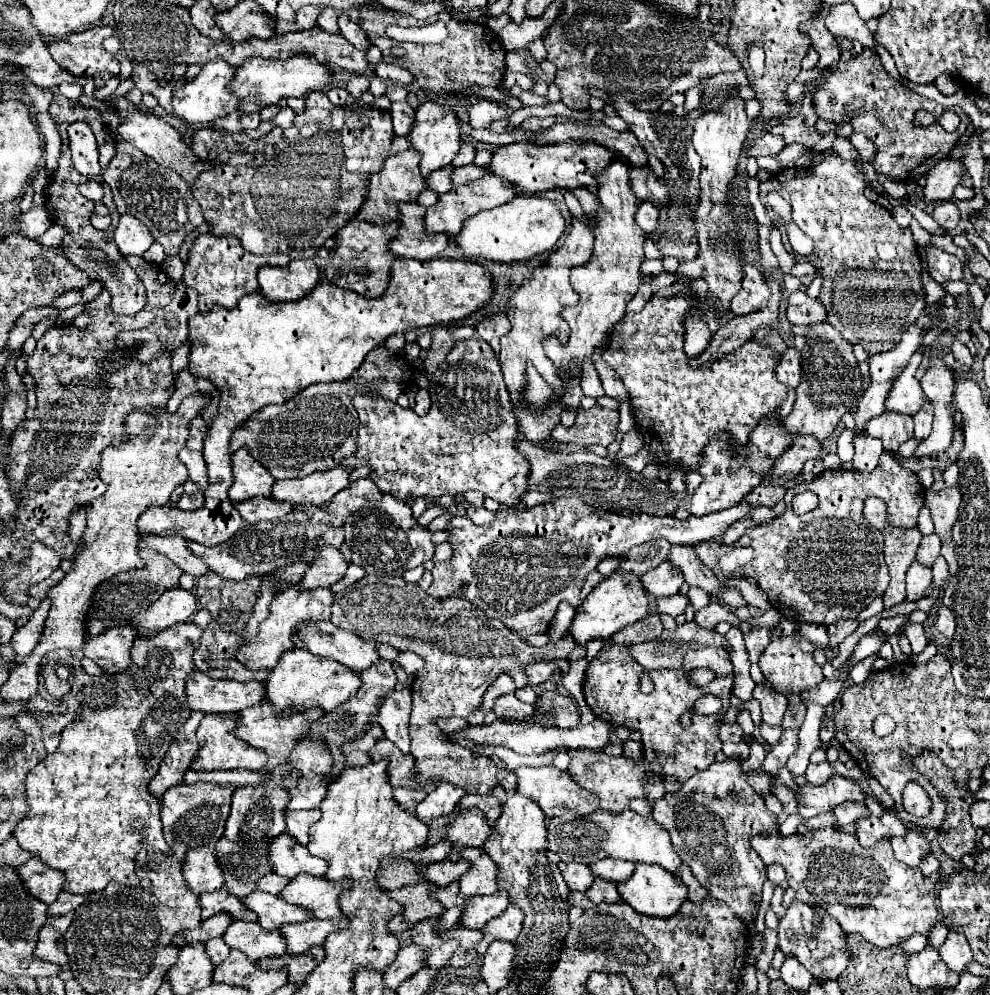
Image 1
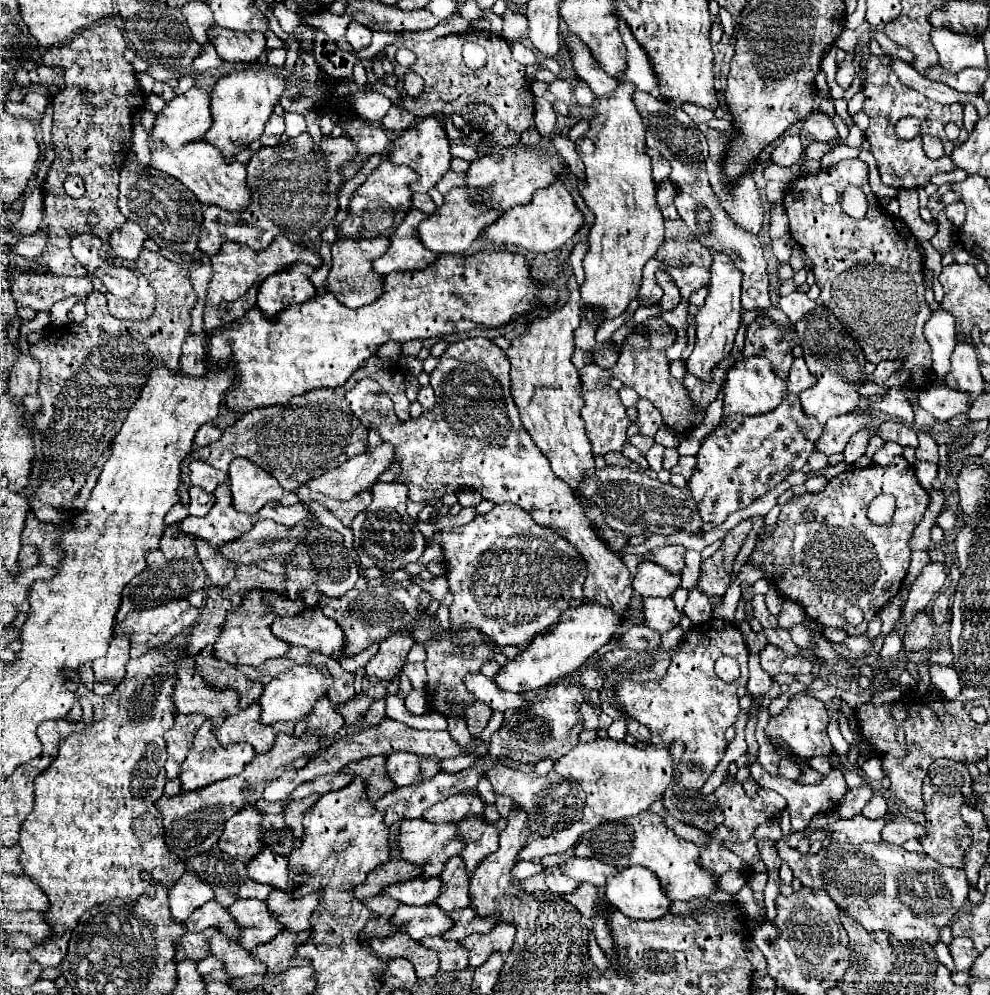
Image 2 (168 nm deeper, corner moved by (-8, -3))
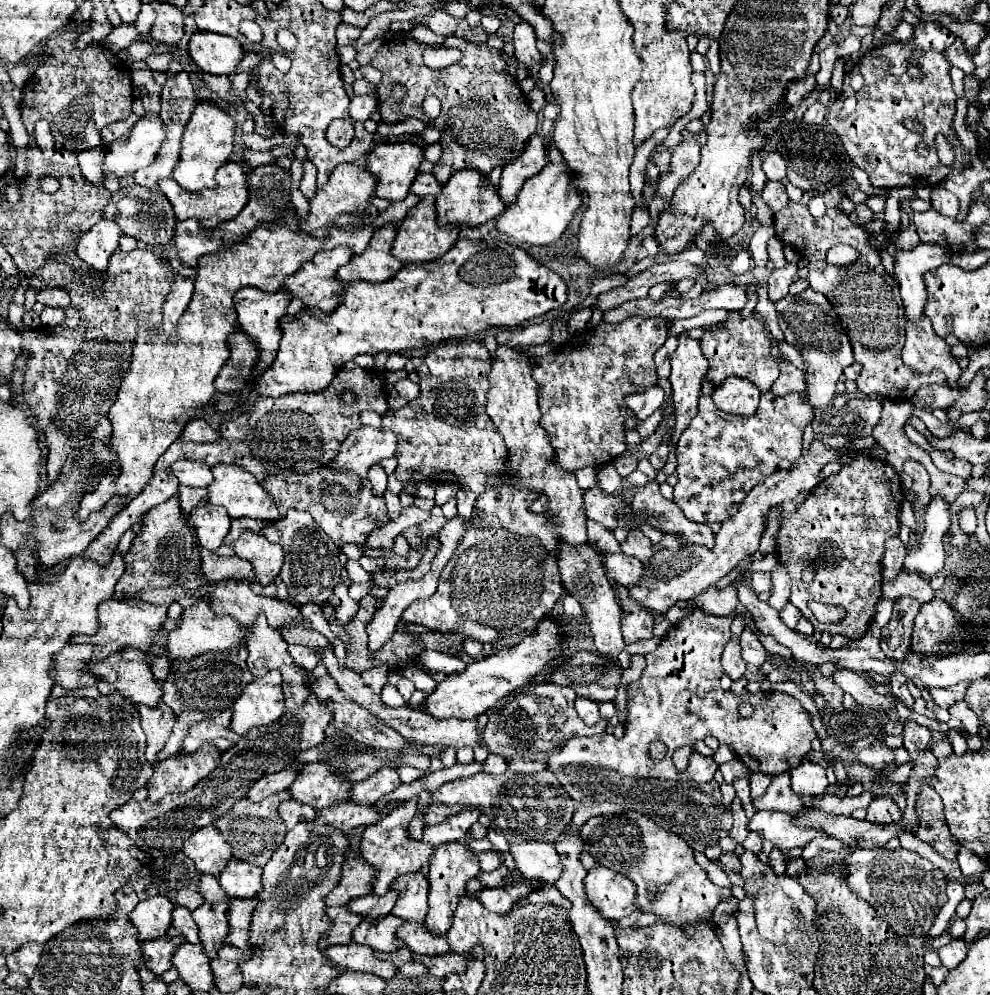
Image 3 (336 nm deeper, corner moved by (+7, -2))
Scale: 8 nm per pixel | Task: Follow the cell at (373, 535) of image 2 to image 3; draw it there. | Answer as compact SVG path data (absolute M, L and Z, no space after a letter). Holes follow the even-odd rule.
M374 463L370 469L368 469L368 479L372 483L372 491L376 495L382 495L386 491L386 479L388 475L384 473L384 469L380 467L380 463Z

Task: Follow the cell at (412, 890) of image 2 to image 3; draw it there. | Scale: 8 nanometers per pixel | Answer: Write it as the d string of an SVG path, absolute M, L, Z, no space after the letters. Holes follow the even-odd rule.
M388 891L384 897L376 897L376 895L364 895L360 899L352 899L352 903L348 903L346 907L362 917L386 917L392 907L396 903L396 891Z

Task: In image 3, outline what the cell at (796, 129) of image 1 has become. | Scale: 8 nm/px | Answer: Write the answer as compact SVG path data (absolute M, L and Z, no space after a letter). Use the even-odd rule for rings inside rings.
M816 101L814 105L810 105L808 109L806 109L806 113L804 113L804 121L806 123L822 123L824 121L824 117L826 117L826 105L822 105L820 101Z

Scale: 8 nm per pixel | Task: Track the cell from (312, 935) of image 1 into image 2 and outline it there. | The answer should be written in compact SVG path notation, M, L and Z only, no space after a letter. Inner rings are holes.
M311 930L307 932L281 932L267 944L259 944L259 948L253 950L253 956L257 956L261 962L267 964L267 974L279 974L293 966L307 966L311 960L295 956L295 950L311 938Z

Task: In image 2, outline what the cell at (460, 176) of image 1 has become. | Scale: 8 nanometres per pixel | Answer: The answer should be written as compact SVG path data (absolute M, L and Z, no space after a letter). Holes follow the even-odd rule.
M449 170L449 172L445 172L445 176L437 182L437 190L441 192L441 194L447 194L451 188L457 188L457 186L467 186L467 176L463 174L463 172L453 172L453 170Z

